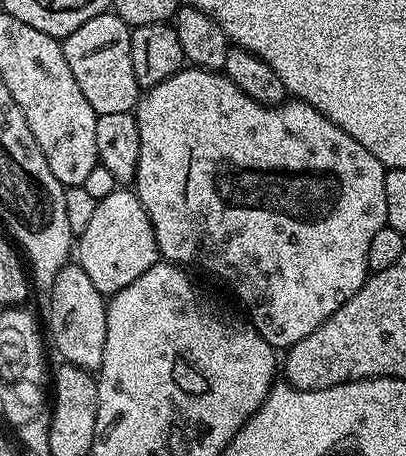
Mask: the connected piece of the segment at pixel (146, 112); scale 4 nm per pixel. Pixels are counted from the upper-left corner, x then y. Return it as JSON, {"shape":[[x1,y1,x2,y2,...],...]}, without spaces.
{"shape":[[184,66,173,77,161,81,161,85,146,88,142,92,139,106,133,112,137,121,137,133,141,137,141,153,137,161,137,173,133,190,139,196,141,205,145,205,145,213,149,213,149,221,153,221,153,233,157,237,159,254,166,262,180,265,203,266,211,275,220,275,231,286,231,291,243,302,246,318,251,326,265,337,269,346,276,349,289,349,297,345,297,341,305,341,313,329,317,329,369,277,367,258,369,245,377,229,387,226,387,210,385,209,385,177,387,171,365,145,353,141,345,129,333,125,329,117,325,117,308,103,284,101,277,107,266,107,253,97,249,97,228,75,218,71,203,71,200,67]]}

